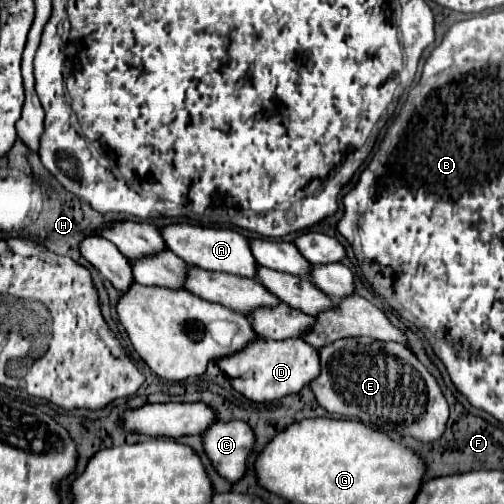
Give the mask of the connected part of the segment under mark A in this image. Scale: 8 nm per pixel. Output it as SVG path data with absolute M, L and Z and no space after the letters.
M176 223L176 225L164 227L162 237L166 237L166 245L170 245L170 251L182 257L188 265L194 265L206 271L220 271L220 273L230 273L238 277L250 277L250 279L256 279L258 275L258 261L250 251L248 239L234 229L228 229L228 227L214 229L214 227L196 227L188 223Z

